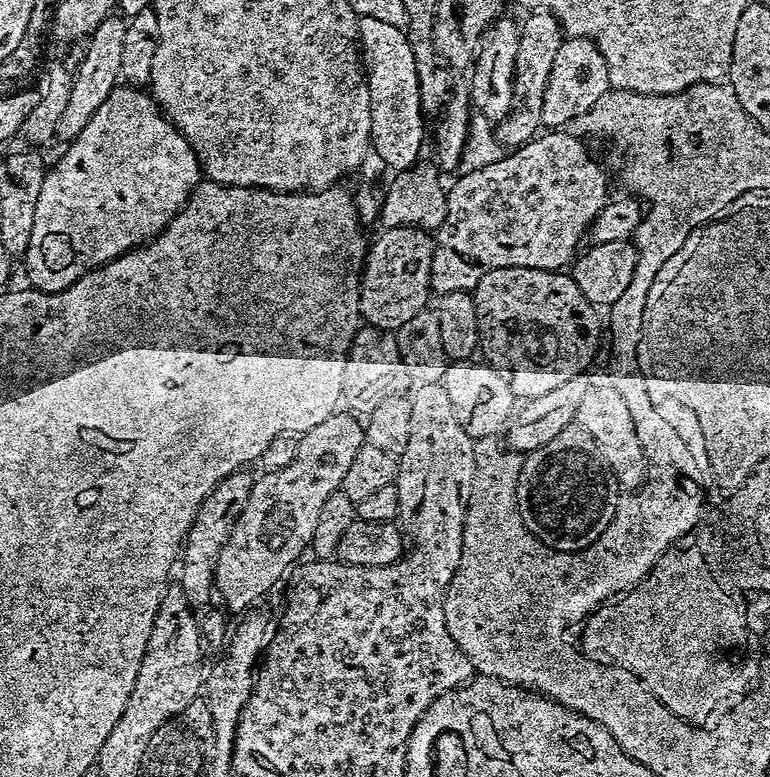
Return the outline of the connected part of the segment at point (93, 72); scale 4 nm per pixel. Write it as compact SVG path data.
M123 15L107 16L102 22L98 22L98 30L94 30L83 45L84 57L80 60L80 66L75 67L70 99L58 122L58 137L61 141L71 142L82 134L86 130L86 124L98 114L98 108L121 83L122 53L128 23Z

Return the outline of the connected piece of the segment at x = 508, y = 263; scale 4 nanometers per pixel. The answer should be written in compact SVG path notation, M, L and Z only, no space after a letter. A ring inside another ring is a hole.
M544 130L524 147L501 155L498 162L457 175L456 185L447 189L446 220L434 232L434 254L430 262L432 292L472 292L490 270L537 268L559 272L567 269L581 251L580 239L587 237L588 227L610 200L608 176L584 144L587 143L571 131Z

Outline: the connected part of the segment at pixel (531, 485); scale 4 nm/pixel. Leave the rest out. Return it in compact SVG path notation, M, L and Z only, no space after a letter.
M575 423L566 426L566 430L557 434L551 442L546 442L546 446L523 457L516 487L516 505L530 534L534 534L555 552L577 552L590 546L602 534L602 530L610 526L610 518L614 518L614 510L621 495L621 486L610 470L602 450L598 450L598 442L594 442L594 438L590 438L590 434L586 434L586 430Z

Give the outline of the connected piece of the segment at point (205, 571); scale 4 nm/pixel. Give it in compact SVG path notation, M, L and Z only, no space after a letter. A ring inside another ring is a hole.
M241 470L230 474L226 478L222 478L222 482L218 482L218 486L214 486L214 490L210 490L210 494L206 494L204 501L198 506L198 512L194 514L194 522L182 545L182 563L178 568L178 581L182 590L185 591L189 606L193 610L198 610L200 635L208 644L210 642L223 645L226 640L223 616L225 613L219 607L217 607L218 609L211 608L208 603L211 602L212 596L214 600L218 554L222 554L222 550L229 537L232 536L232 530L250 498L250 490L254 483L254 476L251 476L250 473L251 471Z

